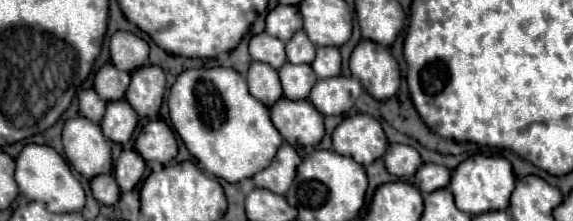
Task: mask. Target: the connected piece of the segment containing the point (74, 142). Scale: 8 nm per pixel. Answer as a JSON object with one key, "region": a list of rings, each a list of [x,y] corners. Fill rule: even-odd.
{"region":[[[84,116],[64,122],[62,130],[64,154],[68,162],[86,178],[112,172],[110,142],[104,138],[100,126]]]}

